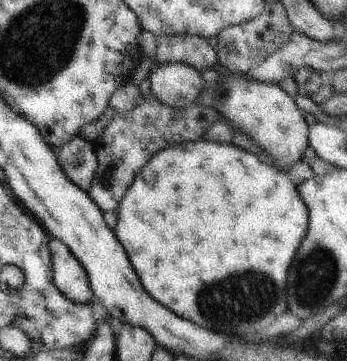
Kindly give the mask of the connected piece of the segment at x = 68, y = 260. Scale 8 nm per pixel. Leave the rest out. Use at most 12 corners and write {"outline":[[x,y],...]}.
{"outline":[[61,240],[48,242],[54,285],[78,305],[93,305],[83,265]]}

